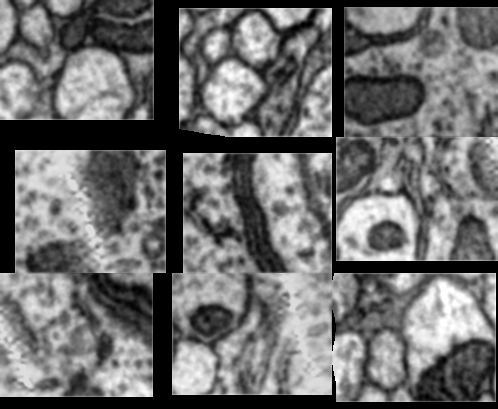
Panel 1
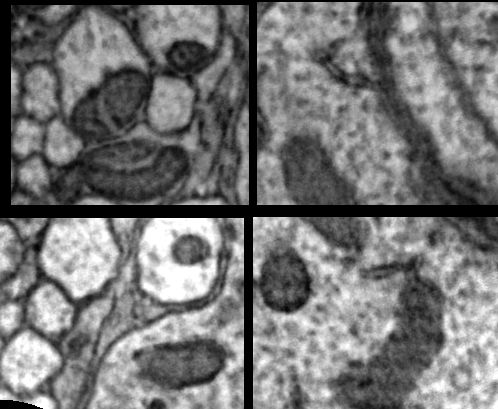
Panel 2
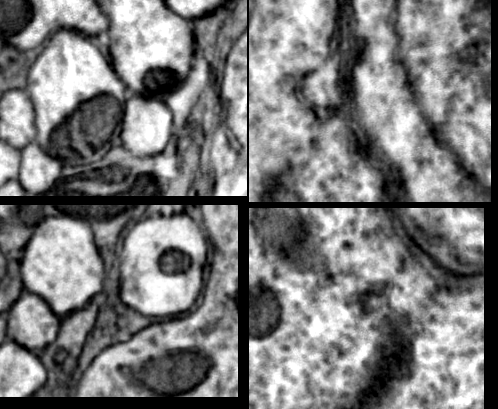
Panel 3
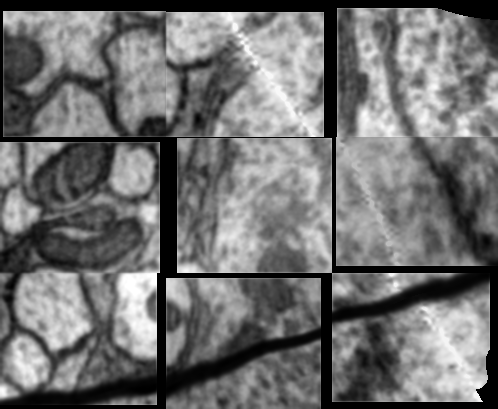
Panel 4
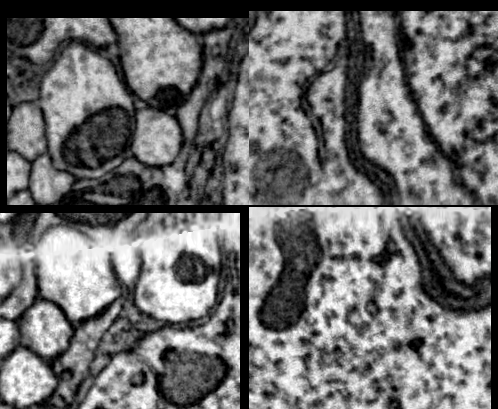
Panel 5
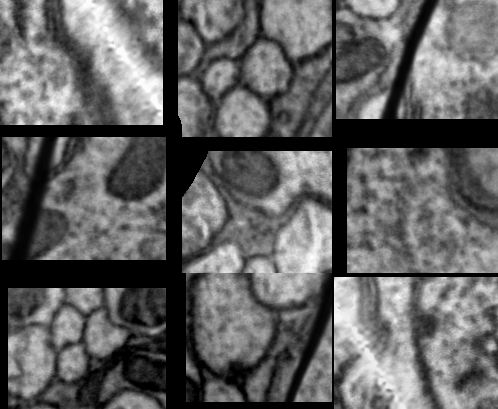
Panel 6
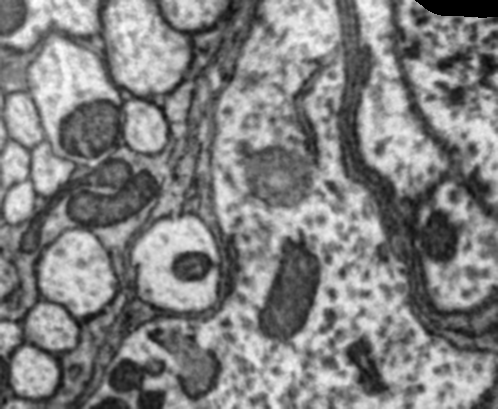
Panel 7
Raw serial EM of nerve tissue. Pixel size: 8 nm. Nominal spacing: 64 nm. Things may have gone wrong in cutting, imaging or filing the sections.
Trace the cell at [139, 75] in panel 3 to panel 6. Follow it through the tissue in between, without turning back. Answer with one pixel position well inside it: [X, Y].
[232, 333]

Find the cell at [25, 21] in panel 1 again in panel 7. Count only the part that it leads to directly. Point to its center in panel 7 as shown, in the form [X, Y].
[20, 201]

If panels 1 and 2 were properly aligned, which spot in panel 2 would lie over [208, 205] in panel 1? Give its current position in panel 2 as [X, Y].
[343, 56]

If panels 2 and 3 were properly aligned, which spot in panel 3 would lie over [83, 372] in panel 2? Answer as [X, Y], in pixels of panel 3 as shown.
[67, 386]

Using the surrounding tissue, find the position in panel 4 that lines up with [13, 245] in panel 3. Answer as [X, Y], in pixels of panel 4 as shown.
[0, 282]

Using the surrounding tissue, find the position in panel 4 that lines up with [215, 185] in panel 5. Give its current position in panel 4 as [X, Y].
[208, 211]

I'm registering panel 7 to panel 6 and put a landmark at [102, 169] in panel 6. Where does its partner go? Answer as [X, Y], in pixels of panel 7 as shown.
[253, 308]

